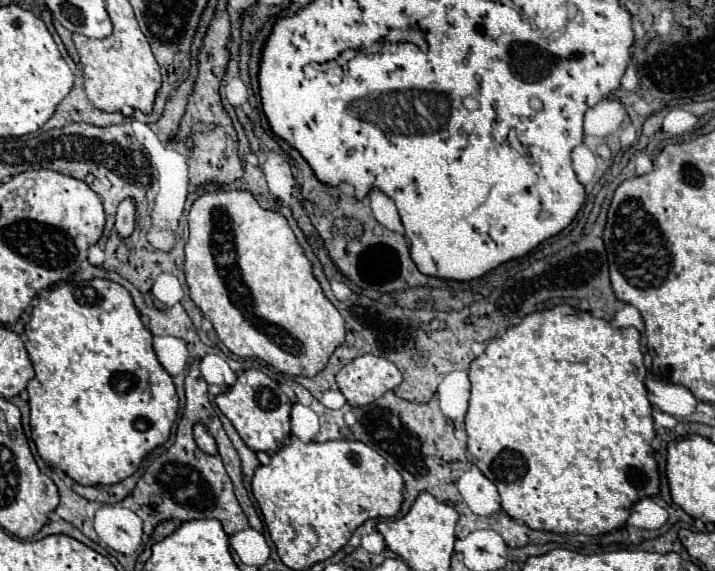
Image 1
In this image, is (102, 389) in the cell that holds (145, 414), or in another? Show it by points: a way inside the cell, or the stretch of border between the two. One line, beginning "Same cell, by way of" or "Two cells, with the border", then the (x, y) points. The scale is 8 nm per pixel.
Same cell, by way of (134, 408)

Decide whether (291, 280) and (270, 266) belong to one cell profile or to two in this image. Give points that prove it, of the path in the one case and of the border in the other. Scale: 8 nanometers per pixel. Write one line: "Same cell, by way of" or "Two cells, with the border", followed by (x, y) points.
Same cell, by way of (275, 282)

